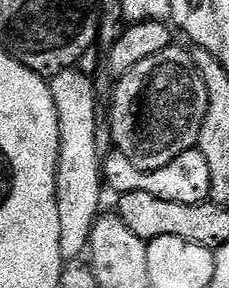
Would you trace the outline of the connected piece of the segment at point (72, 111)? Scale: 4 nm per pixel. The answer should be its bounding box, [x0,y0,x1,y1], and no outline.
[49,69,104,260]

